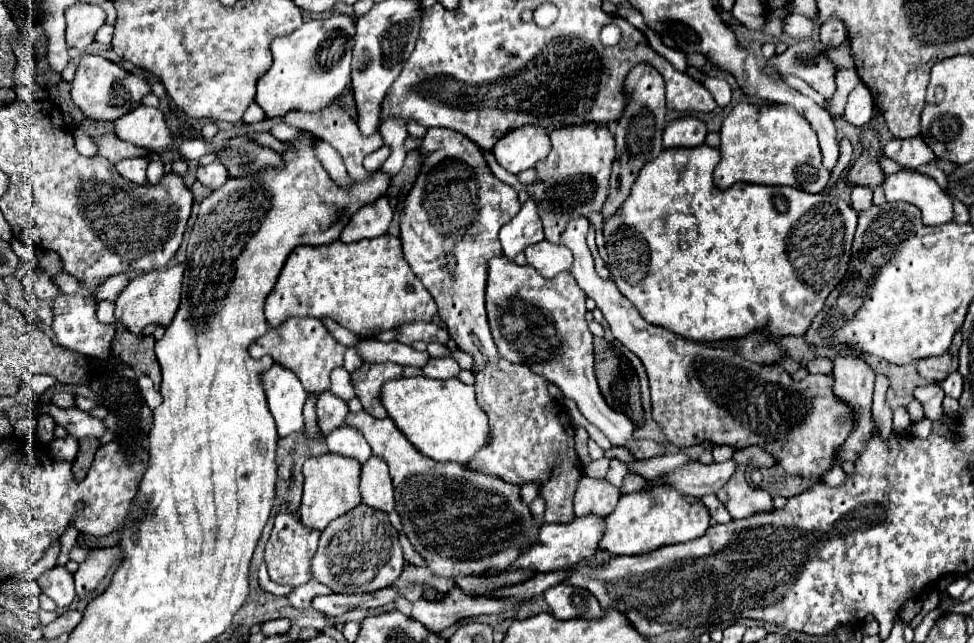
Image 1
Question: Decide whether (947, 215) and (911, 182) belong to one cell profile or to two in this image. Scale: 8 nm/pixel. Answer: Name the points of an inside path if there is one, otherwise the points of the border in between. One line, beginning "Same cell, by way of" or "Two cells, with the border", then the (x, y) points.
Same cell, by way of (936, 206)

